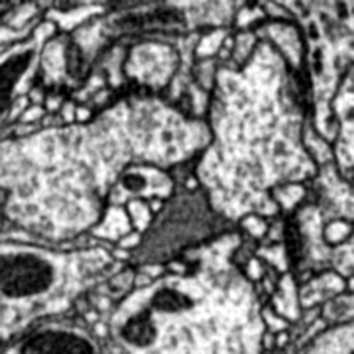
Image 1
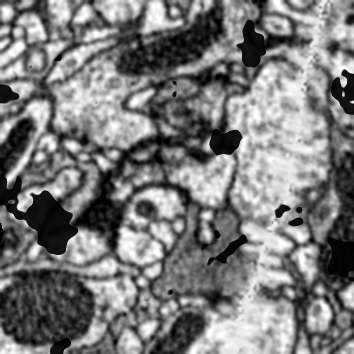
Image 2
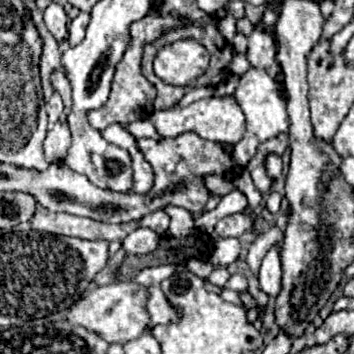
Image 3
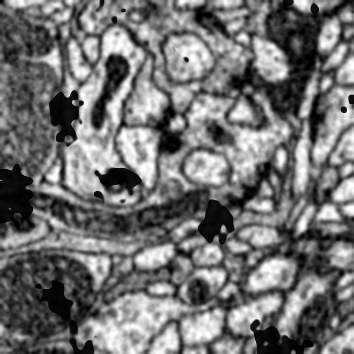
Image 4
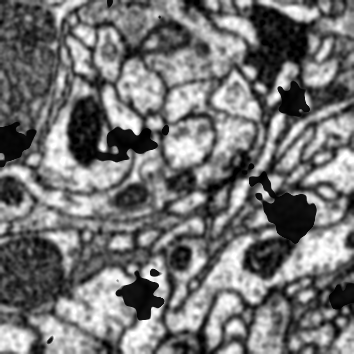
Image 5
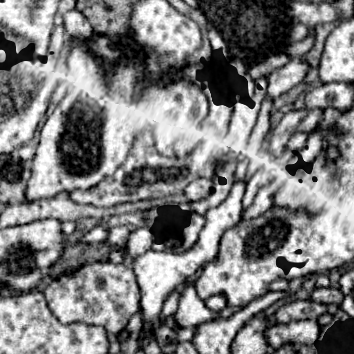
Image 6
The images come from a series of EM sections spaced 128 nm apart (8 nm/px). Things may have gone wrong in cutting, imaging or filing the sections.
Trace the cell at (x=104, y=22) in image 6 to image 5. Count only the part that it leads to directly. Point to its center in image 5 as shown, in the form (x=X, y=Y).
(x=180, y=65)

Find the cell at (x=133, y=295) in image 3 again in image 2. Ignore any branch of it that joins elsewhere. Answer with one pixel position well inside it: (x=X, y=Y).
(x=129, y=343)

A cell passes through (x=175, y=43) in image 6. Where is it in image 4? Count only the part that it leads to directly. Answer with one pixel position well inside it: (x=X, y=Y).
(x=202, y=167)

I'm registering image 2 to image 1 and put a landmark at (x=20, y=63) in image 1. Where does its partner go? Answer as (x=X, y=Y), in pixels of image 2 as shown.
(x=35, y=99)

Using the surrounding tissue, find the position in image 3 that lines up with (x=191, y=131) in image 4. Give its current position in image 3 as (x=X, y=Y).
(x=184, y=117)

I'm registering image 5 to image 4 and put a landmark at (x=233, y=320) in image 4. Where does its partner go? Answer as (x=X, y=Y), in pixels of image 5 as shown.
(x=212, y=304)

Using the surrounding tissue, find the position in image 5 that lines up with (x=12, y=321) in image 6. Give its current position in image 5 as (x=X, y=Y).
(x=19, y=333)

